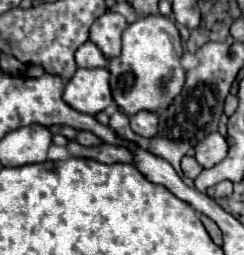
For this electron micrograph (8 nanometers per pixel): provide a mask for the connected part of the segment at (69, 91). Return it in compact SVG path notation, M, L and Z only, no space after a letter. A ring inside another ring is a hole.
M78 68L64 88L64 100L78 112L98 114L112 102L108 68Z

